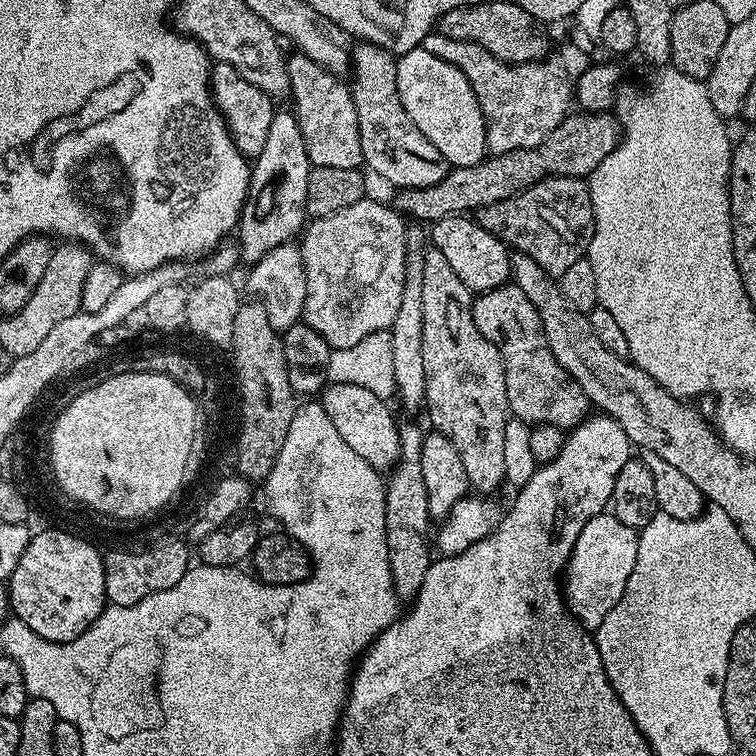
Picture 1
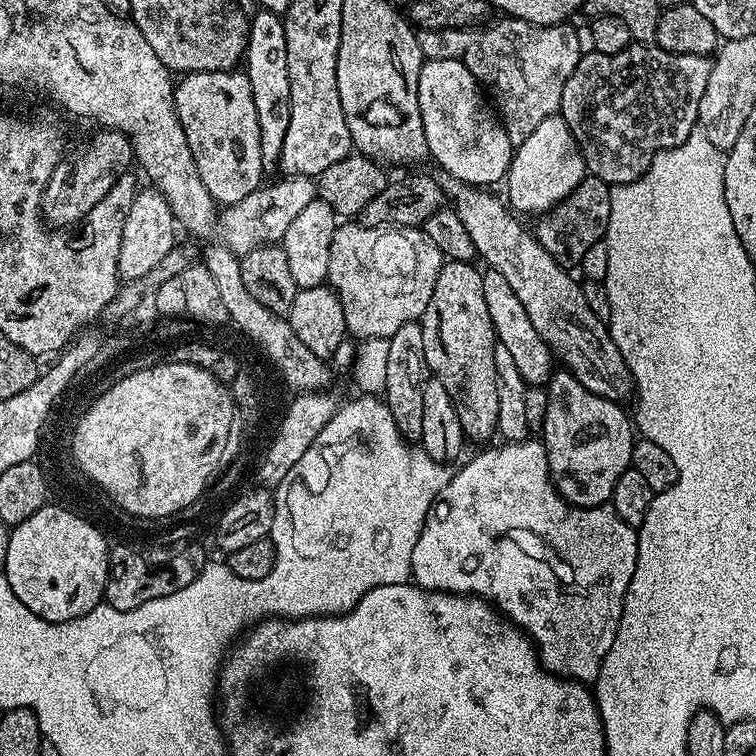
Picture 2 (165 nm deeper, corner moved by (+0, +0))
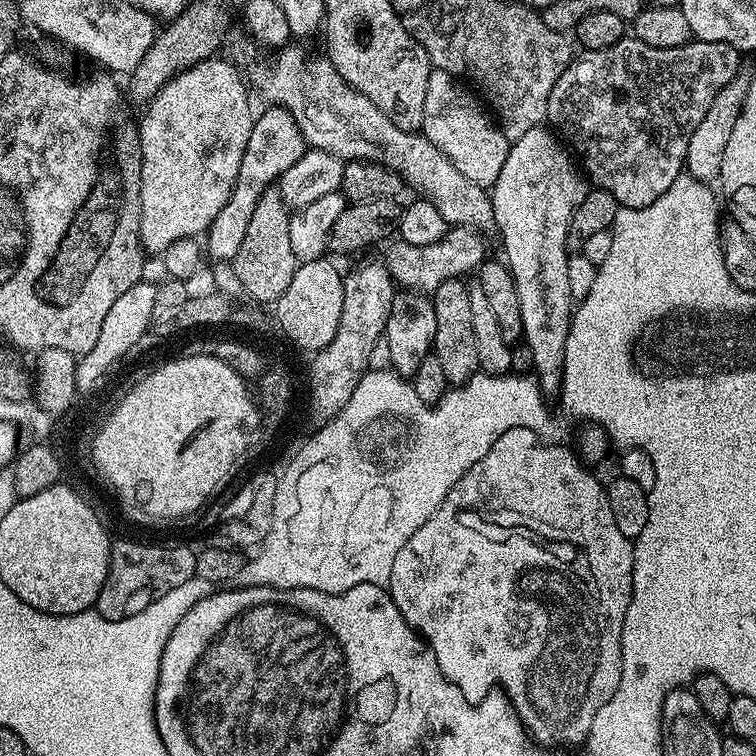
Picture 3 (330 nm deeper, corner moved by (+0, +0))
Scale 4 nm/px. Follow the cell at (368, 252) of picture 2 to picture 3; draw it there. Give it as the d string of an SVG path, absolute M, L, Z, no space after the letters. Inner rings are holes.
M449 227L446 235L438 242L430 242L430 246L410 246L403 242L388 252L386 263L388 273L401 289L421 294L431 294L442 286L442 282L467 277L467 272L475 273L486 259L484 253L483 231L474 228Z

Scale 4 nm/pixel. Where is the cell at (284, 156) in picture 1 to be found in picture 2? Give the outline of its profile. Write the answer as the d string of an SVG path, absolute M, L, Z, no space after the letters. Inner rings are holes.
M256 10L248 21L248 49L244 52L243 71L248 74L254 94L254 110L258 110L258 134L262 146L265 173L277 171L282 142L290 126L290 66L286 66L286 30L281 13Z

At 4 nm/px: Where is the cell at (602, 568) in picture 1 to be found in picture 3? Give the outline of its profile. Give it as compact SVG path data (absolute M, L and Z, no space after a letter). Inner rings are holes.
M518 428L506 430L506 434L502 434L502 438L498 438L498 442L494 442L490 454L486 454L486 458L474 462L474 466L470 466L470 470L466 470L466 474L462 474L459 482L446 494L442 506L438 506L436 513L422 526L418 526L418 530L414 530L410 542L406 542L406 546L402 546L402 550L398 550L398 555L394 558L394 567L390 569L390 582L386 587L394 598L394 606L398 606L402 618L406 618L408 625L415 632L419 632L424 637L424 641L430 646L442 674L450 683L458 686L458 690L462 690L462 694L471 704L482 703L493 689L499 686L509 702L511 702L512 708L518 714L521 724L524 725L524 731L528 733L535 743L541 746L557 746L556 744L577 744L577 746L580 746L587 741L590 726L594 726L594 714L598 714L598 710L602 710L602 706L606 706L606 702L610 702L610 698L614 698L614 690L618 690L618 682L622 678L622 642L620 639L622 638L622 622L626 622L626 610L630 606L630 598L632 597L633 541L626 534L622 534L622 530L618 530L618 522L614 522L614 510L610 510L607 487L602 483L602 480L600 484L598 477L591 476L584 469L586 467L585 461L573 449L572 453L570 449L563 448L560 444L532 444L532 440L534 440L533 433L527 430Z

